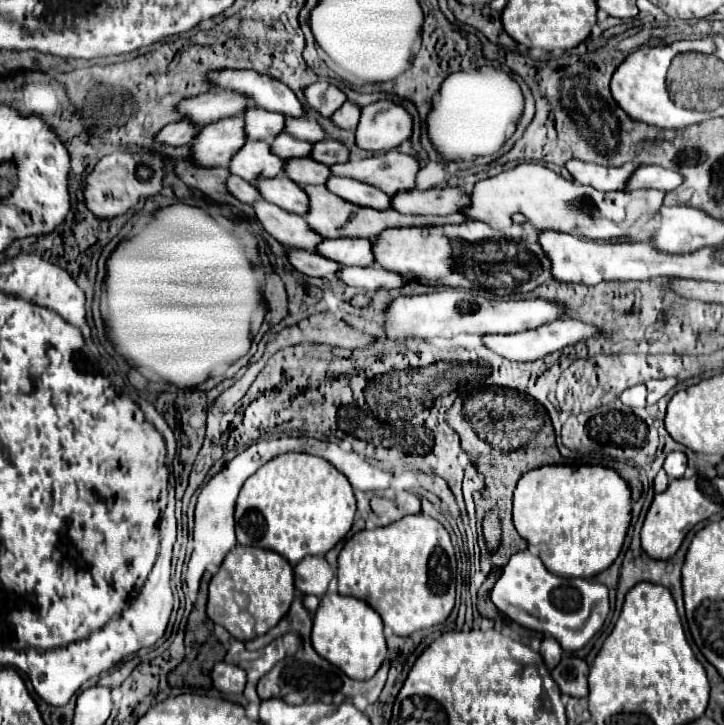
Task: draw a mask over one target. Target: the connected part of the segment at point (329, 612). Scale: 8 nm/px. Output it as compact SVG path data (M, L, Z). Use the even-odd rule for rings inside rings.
M340 594L322 596L320 608L314 614L312 646L324 660L338 666L354 680L370 680L388 656L378 612L358 598L344 598Z

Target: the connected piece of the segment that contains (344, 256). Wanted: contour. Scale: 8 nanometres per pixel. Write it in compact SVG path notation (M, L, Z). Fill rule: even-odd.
M368 238L322 240L316 252L344 266L370 266L372 264L372 240Z

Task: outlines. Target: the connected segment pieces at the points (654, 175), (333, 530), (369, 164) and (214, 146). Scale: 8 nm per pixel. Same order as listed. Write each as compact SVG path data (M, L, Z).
M640 166L630 174L624 192L632 192L638 188L672 190L680 184L680 180L682 180L682 176L678 172L668 172L668 170L656 168L656 166Z
M288 452L284 456L272 458L244 482L236 500L236 538L242 546L272 550L296 566L304 556L324 556L330 548L334 548L336 542L340 542L352 528L354 514L356 498L348 478L344 478L342 472L338 472L320 456Z
M398 150L370 156L364 160L348 160L344 164L332 164L330 172L334 176L354 178L358 182L380 188L382 192L394 196L400 190L412 190L418 172L416 158L402 154Z
M230 116L230 118L222 118L218 122L200 126L196 130L196 136L190 144L190 160L198 166L204 168L214 168L214 166L226 166L232 152L236 152L236 148L240 148L240 144L246 142L244 136L244 124L240 124L240 116Z

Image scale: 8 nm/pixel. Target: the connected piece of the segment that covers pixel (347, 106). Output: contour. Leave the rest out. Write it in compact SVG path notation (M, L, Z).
M344 102L332 116L330 120L338 126L338 128L344 128L344 130L356 130L356 120L360 118L360 108L352 102Z

